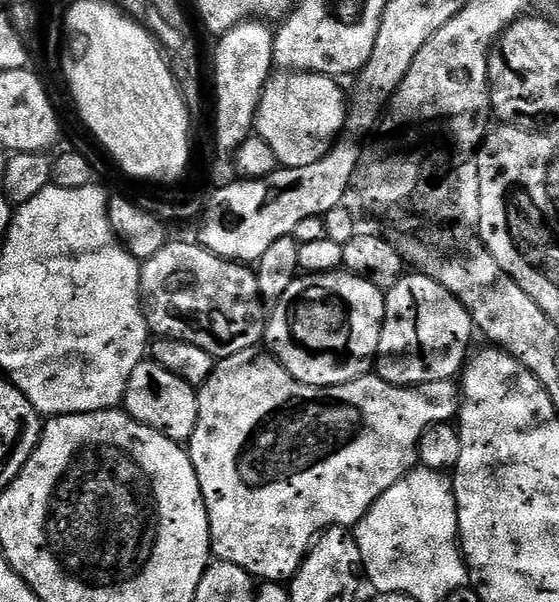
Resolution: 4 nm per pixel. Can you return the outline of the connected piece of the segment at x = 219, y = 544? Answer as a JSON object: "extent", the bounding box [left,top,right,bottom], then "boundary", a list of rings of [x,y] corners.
{"extent":[187,350,463,581],"boundary":[[[256,350],[252,351],[240,351],[234,355],[229,355],[225,359],[220,360],[214,366],[211,377],[206,383],[200,384],[199,394],[197,400],[199,401],[199,409],[201,410],[201,416],[197,422],[197,428],[193,434],[193,438],[188,440],[187,450],[191,458],[193,458],[193,464],[195,469],[199,473],[201,478],[201,488],[203,489],[203,497],[205,498],[205,504],[209,510],[209,524],[211,525],[211,533],[213,534],[213,546],[216,554],[226,563],[234,563],[240,567],[244,567],[250,575],[256,577],[261,581],[285,581],[290,577],[297,574],[301,564],[305,562],[305,556],[309,554],[314,543],[329,530],[330,527],[343,527],[346,529],[356,528],[358,521],[368,513],[371,509],[371,505],[375,505],[375,501],[379,501],[379,497],[383,497],[383,493],[387,493],[387,489],[391,489],[391,485],[395,485],[398,481],[409,474],[410,471],[414,470],[418,466],[419,460],[417,458],[417,446],[421,443],[423,433],[429,427],[434,427],[436,423],[447,423],[458,418],[461,405],[463,402],[462,396],[459,394],[459,387],[453,379],[440,379],[434,383],[419,383],[416,385],[400,385],[396,387],[393,383],[388,383],[387,380],[377,375],[365,375],[363,377],[356,376],[350,379],[348,382],[338,387],[320,387],[319,385],[307,385],[303,381],[299,381],[295,377],[291,377],[291,373],[281,363],[280,359],[277,358],[276,354],[269,353],[269,355],[257,355]]]}

